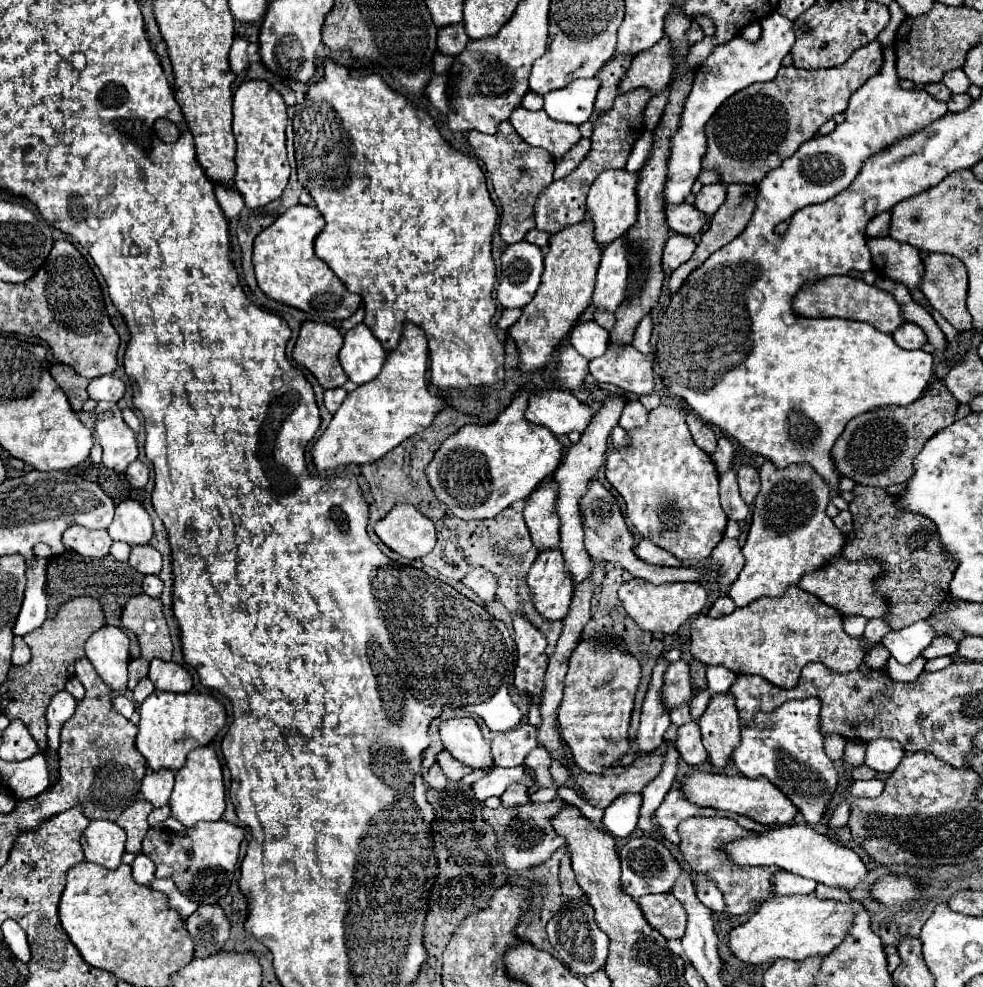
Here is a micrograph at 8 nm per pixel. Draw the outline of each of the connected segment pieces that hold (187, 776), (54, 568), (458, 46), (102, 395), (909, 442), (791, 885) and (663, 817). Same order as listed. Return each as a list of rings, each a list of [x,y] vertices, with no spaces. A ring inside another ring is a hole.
[[[205,745],[189,753],[185,767],[175,773],[175,787],[173,787],[169,805],[171,805],[173,817],[181,821],[185,827],[191,827],[199,821],[219,821],[223,817],[225,785],[223,785],[219,757],[211,745]]]
[[[65,551],[61,555],[53,555],[47,563],[47,597],[49,597],[49,615],[57,613],[57,605],[77,597],[77,595],[91,595],[93,599],[101,601],[105,619],[109,625],[121,625],[119,617],[129,597],[143,593],[141,589],[143,575],[139,575],[135,569],[129,569],[127,563],[119,563],[113,555],[107,555],[103,559],[89,559],[81,557],[73,551]]]
[[[457,23],[457,25],[449,25],[449,27],[441,27],[439,33],[437,33],[437,47],[441,53],[445,55],[459,55],[465,45],[467,45],[469,37],[463,29],[463,23]]]
[[[103,375],[99,379],[93,379],[87,387],[87,393],[95,401],[113,401],[117,403],[125,393],[125,383],[113,375]]]
[[[941,379],[927,385],[925,393],[909,405],[887,405],[875,411],[857,415],[837,443],[833,445],[833,463],[839,475],[853,479],[855,483],[869,487],[889,487],[893,483],[907,483],[913,475],[913,459],[939,429],[949,427],[955,421],[957,399],[945,387]]]
[[[779,869],[771,877],[771,885],[773,885],[773,895],[781,897],[781,895],[809,895],[815,891],[817,883],[813,879],[797,877],[793,873],[785,873]]]
[[[673,787],[663,803],[659,805],[657,813],[655,813],[655,821],[659,825],[659,833],[671,841],[673,845],[679,845],[681,837],[679,837],[679,823],[685,821],[687,817],[725,817],[721,815],[721,811],[717,809],[707,809],[707,807],[699,807],[699,805],[691,805],[683,795],[681,789]]]

